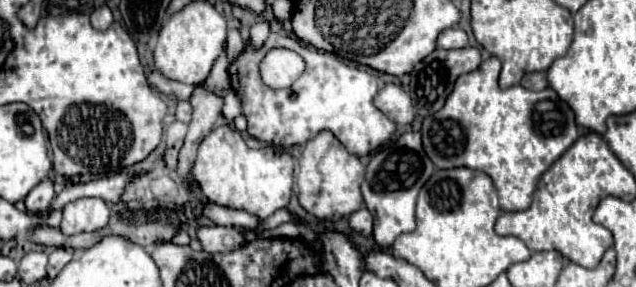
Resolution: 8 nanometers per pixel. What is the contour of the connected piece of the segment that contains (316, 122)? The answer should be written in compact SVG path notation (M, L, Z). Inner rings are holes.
M271 32L265 46L257 52L245 46L241 56L229 66L229 78L235 92L241 96L249 136L273 146L289 148L295 144L305 144L321 130L329 130L337 136L337 140L341 140L341 144L345 144L349 152L355 156L367 156L379 146L387 144L397 130L395 122L379 112L371 102L379 90L377 76L351 68L329 52L305 48L299 44L299 40L293 40L285 34ZM271 48L291 48L305 60L305 72L293 86L285 90L273 90L261 80L259 62Z

